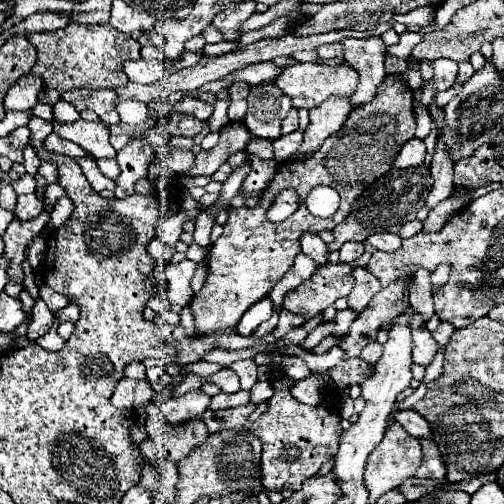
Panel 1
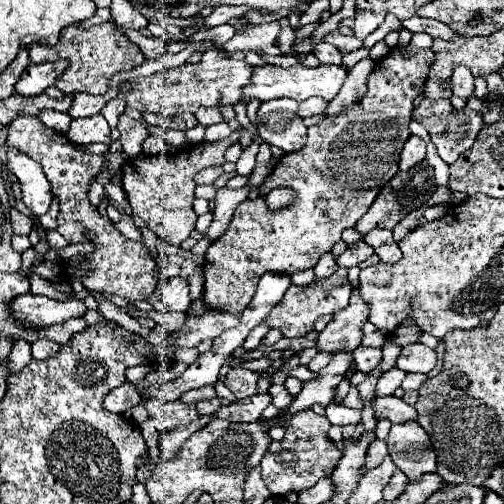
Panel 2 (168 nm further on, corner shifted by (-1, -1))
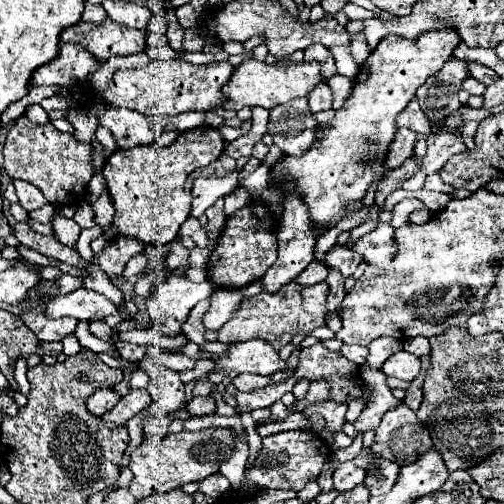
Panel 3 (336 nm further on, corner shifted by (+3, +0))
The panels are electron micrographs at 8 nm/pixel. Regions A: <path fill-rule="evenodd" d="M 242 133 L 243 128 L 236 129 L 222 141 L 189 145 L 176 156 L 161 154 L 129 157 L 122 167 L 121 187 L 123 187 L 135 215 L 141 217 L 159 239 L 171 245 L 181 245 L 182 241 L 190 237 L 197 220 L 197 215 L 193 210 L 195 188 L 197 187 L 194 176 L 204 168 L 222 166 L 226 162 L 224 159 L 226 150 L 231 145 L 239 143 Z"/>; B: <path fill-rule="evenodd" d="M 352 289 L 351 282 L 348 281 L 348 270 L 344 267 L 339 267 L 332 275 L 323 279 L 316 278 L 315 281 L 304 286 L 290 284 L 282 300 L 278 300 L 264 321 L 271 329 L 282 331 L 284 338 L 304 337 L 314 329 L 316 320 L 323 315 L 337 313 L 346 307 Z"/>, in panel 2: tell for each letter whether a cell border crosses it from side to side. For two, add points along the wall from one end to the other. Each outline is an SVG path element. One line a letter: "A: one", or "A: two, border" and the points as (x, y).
A: one
B: one

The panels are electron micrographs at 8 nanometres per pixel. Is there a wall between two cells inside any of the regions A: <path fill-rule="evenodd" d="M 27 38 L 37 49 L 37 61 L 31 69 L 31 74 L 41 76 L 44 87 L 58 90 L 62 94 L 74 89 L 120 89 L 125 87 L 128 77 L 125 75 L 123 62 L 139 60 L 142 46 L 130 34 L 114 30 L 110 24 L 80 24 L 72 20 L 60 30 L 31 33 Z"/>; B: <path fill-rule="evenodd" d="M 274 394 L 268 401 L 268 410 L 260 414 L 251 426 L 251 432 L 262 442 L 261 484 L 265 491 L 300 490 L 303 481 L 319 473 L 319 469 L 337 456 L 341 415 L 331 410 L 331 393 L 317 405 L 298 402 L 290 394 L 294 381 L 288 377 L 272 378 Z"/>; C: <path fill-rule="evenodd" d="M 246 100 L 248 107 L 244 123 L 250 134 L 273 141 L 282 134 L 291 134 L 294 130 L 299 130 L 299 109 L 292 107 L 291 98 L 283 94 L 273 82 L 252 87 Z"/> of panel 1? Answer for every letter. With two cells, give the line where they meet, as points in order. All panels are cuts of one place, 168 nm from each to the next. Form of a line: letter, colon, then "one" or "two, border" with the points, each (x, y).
A: one
B: one
C: two, border (292, 107), (282, 120), (282, 133)

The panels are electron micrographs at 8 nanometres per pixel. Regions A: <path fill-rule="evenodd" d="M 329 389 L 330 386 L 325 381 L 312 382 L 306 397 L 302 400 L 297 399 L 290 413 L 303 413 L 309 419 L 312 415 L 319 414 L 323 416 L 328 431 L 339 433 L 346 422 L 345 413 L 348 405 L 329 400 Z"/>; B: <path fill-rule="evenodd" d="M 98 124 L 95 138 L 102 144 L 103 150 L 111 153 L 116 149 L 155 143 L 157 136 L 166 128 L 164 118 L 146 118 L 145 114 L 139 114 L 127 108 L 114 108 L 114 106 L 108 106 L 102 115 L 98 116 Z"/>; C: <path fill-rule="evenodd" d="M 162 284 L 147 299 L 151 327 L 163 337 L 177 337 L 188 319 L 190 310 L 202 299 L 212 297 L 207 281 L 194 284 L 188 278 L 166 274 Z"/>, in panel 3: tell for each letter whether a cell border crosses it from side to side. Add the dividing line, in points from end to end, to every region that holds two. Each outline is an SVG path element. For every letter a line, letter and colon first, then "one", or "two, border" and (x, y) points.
A: two, border (328, 400), (307, 405), (302, 412)
B: two, border (99, 126), (105, 127), (111, 133), (118, 148)
C: one

